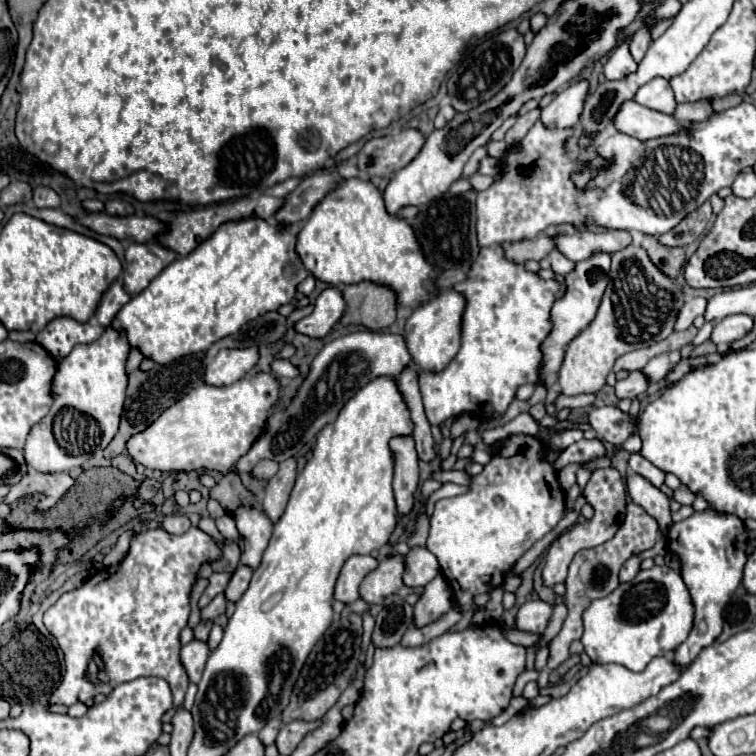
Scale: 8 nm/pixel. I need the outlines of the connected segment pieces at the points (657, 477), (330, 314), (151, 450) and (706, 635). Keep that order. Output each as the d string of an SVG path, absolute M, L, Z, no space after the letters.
M631 453L629 457L629 469L643 475L649 483L653 483L655 487L661 487L665 483L665 471L657 469L651 461L647 461L643 455L637 455L637 453Z
M327 287L317 297L313 313L297 321L295 331L303 331L313 339L323 339L331 331L331 327L339 323L345 313L345 307L347 305L343 305L343 293L337 287Z
M269 373L245 377L229 387L199 385L165 409L143 433L127 441L127 453L157 471L219 471L227 473L261 435L267 415L279 397L279 381Z
M713 509L701 511L673 523L667 537L667 547L683 563L681 577L691 591L695 605L695 623L689 637L673 651L675 665L689 665L701 649L713 645L723 631L723 607L727 605L731 593L743 579L745 567L745 547L747 547L747 527L735 515L717 515Z

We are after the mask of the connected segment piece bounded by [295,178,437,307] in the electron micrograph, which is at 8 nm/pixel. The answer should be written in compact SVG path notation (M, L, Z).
M349 178L315 205L311 217L297 233L299 259L305 269L329 285L375 281L397 291L399 305L419 305L431 299L437 271L425 261L413 229L385 211L383 197L368 180Z

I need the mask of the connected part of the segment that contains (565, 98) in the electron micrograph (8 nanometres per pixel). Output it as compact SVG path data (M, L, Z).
M587 81L565 87L545 109L541 109L541 121L547 129L567 129L575 127L583 109L583 101L587 97Z

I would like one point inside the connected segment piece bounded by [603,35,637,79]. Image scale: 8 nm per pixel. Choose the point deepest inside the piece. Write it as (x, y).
(619, 63)

